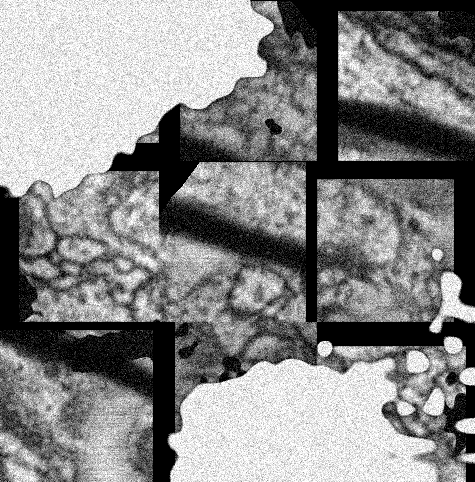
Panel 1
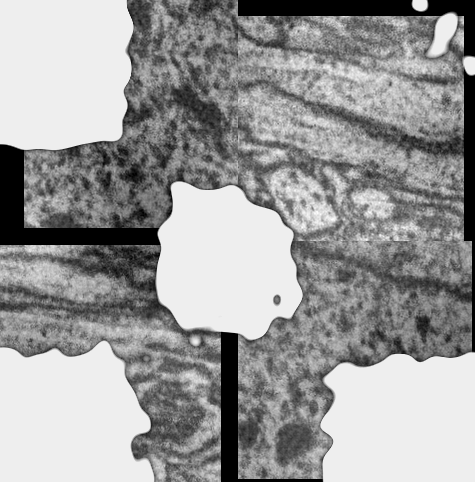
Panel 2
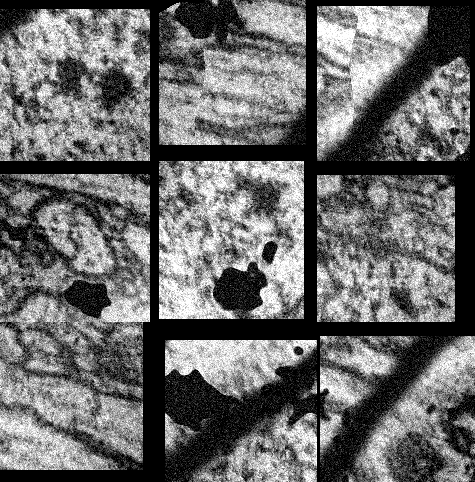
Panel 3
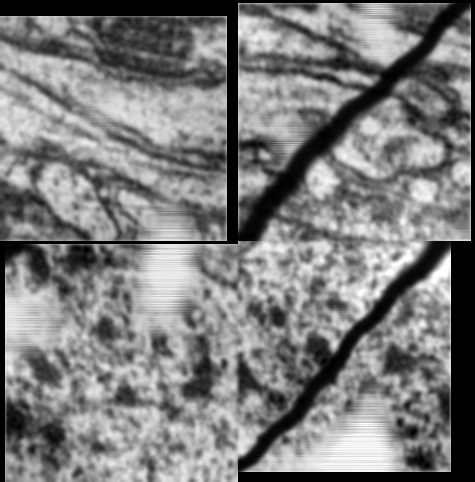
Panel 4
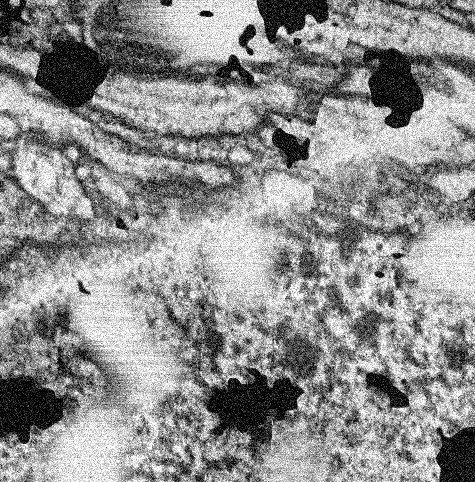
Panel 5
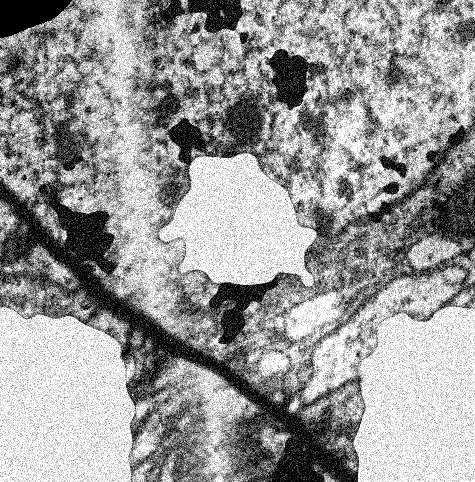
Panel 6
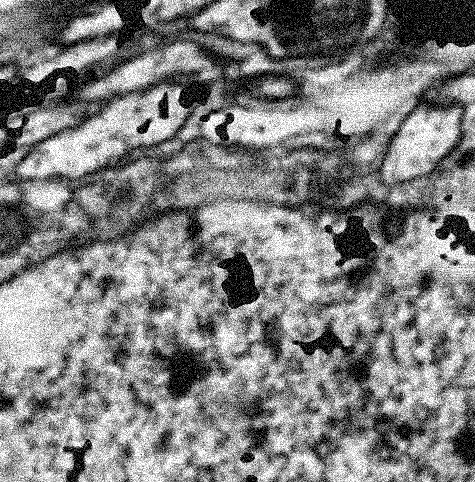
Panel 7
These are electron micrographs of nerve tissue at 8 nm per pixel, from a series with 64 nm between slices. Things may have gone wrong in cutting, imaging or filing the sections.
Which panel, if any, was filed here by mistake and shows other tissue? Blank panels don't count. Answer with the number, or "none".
1

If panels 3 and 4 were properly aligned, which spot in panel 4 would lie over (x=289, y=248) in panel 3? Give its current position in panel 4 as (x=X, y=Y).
(x=220, y=439)

